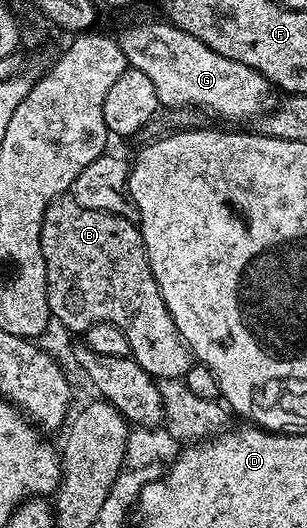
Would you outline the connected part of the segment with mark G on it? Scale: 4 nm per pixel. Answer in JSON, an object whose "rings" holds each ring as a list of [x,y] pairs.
{"rings":[[[170,21],[162,22],[131,27],[123,36],[118,36],[117,42],[125,53],[128,68],[145,73],[145,77],[153,81],[153,89],[157,89],[157,97],[164,108],[200,107],[223,119],[252,120],[268,110],[267,98],[273,94],[273,88],[259,71],[239,61],[229,61],[229,57],[221,57],[221,53],[213,53],[213,49],[197,41],[193,33],[185,33]]]}

